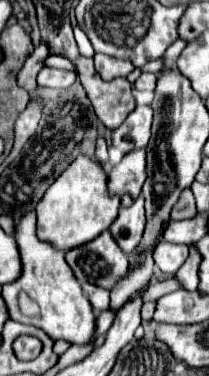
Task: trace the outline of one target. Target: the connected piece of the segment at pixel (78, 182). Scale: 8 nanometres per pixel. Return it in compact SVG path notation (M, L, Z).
M81 154L67 166L67 170L63 170L63 174L59 174L37 204L37 236L61 250L71 250L107 230L115 220L119 206L121 198L107 190L107 174L103 166L95 158Z

